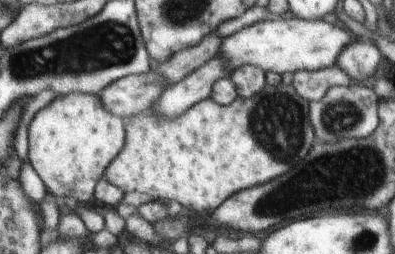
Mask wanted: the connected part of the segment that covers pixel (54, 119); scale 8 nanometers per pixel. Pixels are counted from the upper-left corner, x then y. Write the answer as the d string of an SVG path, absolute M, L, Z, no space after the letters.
M73 91L56 97L50 105L32 118L28 128L28 159L40 179L56 197L72 198L79 203L93 201L94 188L105 175L106 168L125 144L125 119L111 114L99 94Z

